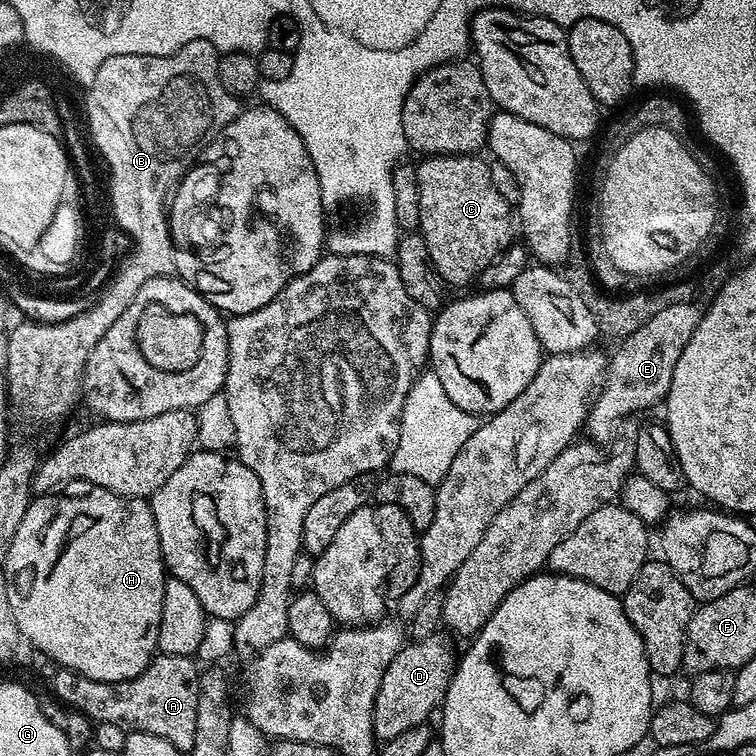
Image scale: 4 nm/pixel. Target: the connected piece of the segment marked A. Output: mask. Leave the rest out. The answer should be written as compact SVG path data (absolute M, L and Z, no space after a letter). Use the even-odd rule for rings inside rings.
M163 654L153 656L142 674L122 682L98 682L86 678L86 674L62 667L50 679L51 695L89 720L114 722L114 726L122 726L127 733L158 734L158 738L166 738L185 754L194 746L199 685L200 672L193 657Z

